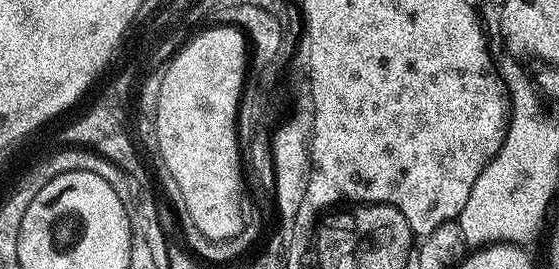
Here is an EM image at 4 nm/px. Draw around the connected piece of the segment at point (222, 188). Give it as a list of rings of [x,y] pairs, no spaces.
[[[211,28],[200,36],[191,36],[171,56],[164,67],[154,122],[155,139],[159,147],[157,156],[158,159],[163,159],[162,167],[167,168],[169,174],[173,174],[173,182],[177,182],[177,187],[181,189],[181,198],[185,198],[185,210],[189,210],[193,226],[197,226],[197,230],[201,230],[205,238],[214,240],[232,240],[245,227],[245,183],[241,175],[236,120],[239,97],[244,90],[245,69],[249,64],[249,44],[244,33],[240,32],[235,28]]]

